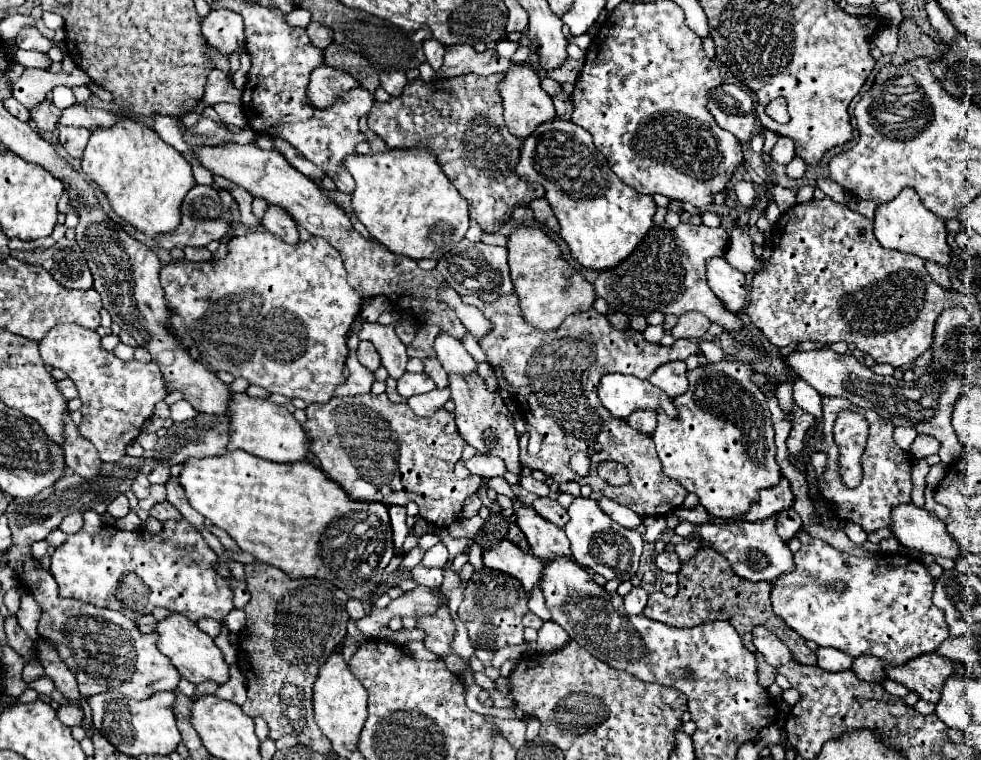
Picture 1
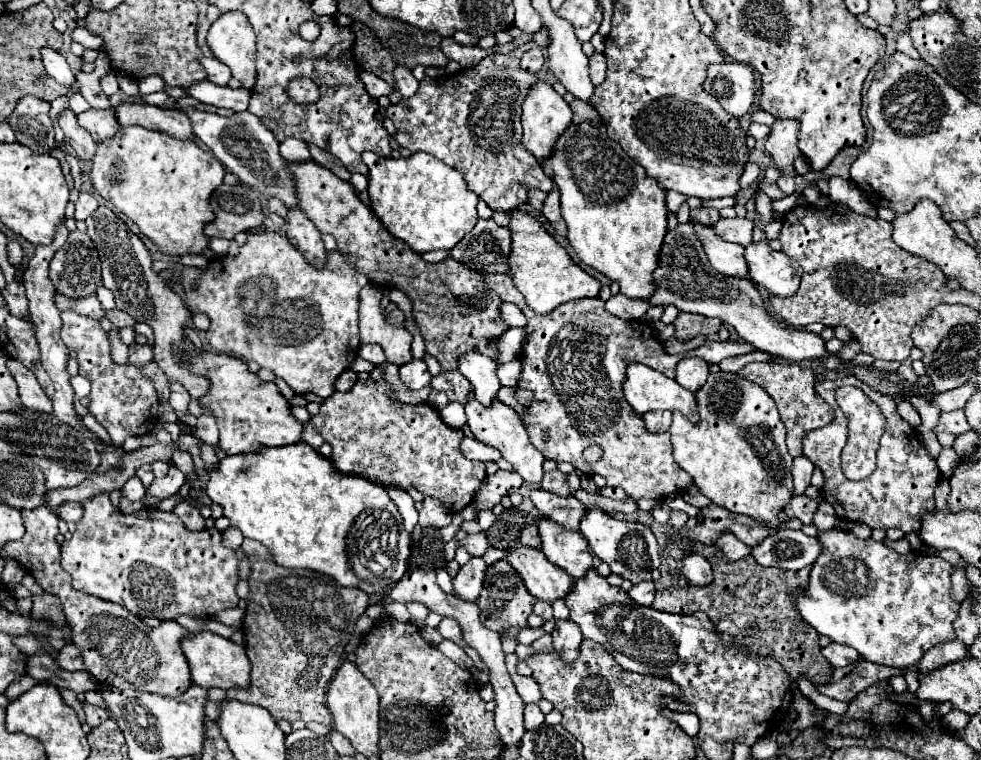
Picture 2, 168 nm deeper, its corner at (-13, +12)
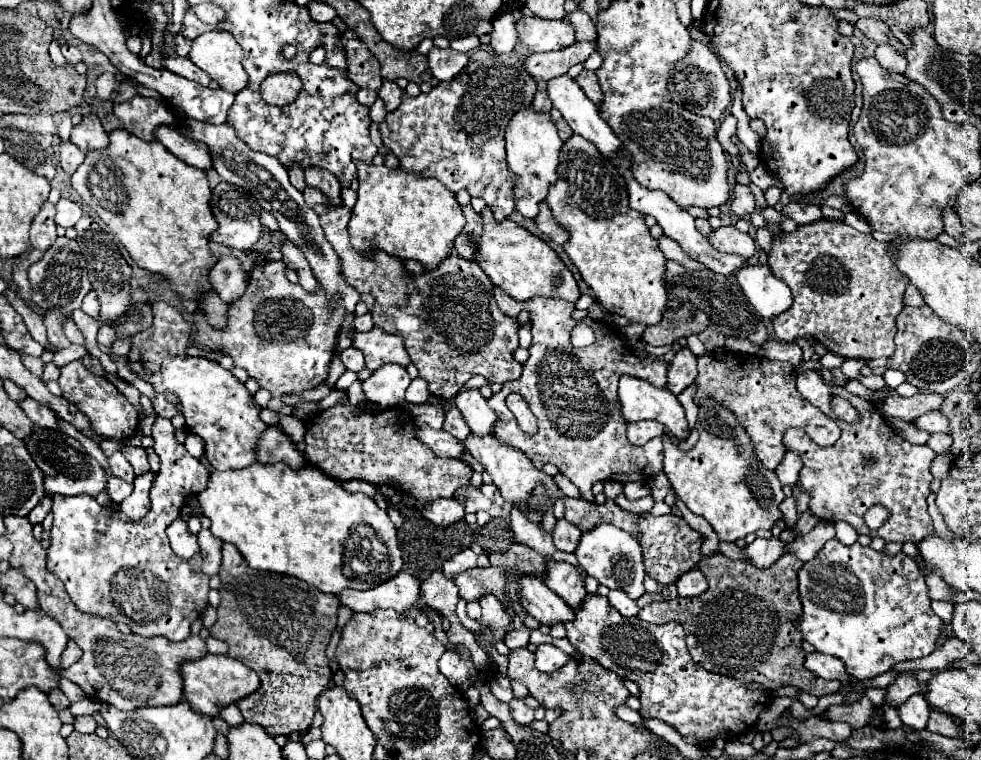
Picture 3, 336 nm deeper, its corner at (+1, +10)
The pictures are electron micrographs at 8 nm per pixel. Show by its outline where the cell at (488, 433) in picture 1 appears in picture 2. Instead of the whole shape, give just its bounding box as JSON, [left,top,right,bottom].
[466,392,544,484]

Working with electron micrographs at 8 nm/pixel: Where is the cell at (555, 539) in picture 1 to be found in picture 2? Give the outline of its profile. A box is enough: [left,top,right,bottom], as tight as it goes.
[536,516,592,578]

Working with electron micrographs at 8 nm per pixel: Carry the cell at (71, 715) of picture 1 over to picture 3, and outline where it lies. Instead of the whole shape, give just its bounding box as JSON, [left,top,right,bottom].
[74,716,98,734]

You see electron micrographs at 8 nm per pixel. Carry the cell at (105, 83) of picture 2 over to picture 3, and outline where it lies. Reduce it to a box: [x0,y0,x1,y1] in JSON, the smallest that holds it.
[70,114,108,152]

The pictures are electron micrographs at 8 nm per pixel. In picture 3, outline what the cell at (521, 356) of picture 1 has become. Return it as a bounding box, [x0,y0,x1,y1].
[488,288,668,502]

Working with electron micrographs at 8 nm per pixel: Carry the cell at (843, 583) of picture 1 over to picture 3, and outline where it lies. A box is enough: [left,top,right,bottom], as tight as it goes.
[798,538,942,680]

